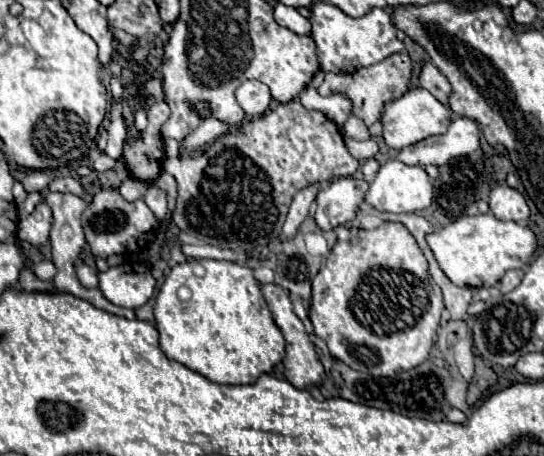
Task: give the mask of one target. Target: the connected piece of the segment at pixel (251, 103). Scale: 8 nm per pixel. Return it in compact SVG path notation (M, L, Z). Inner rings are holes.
M249 79L239 85L239 89L235 91L235 99L247 115L257 117L257 115L263 115L265 109L269 107L271 93L269 93L269 87L265 87L261 81Z

